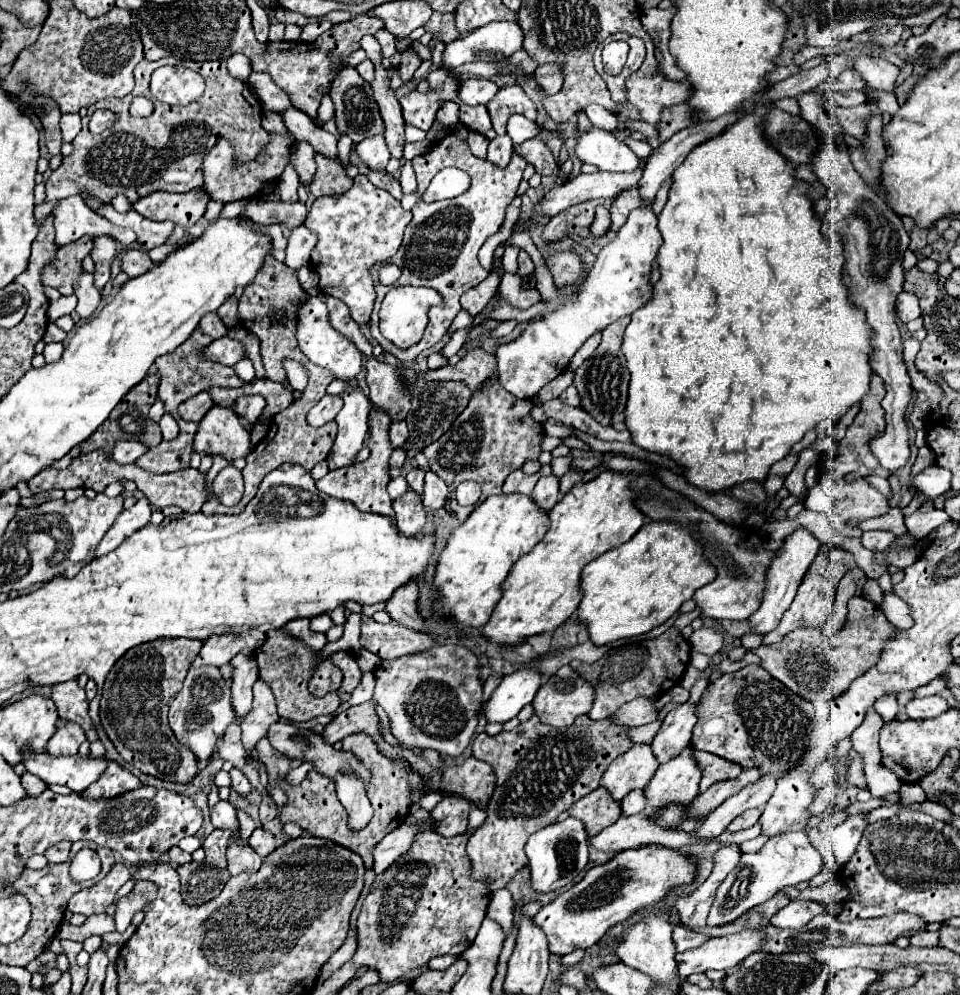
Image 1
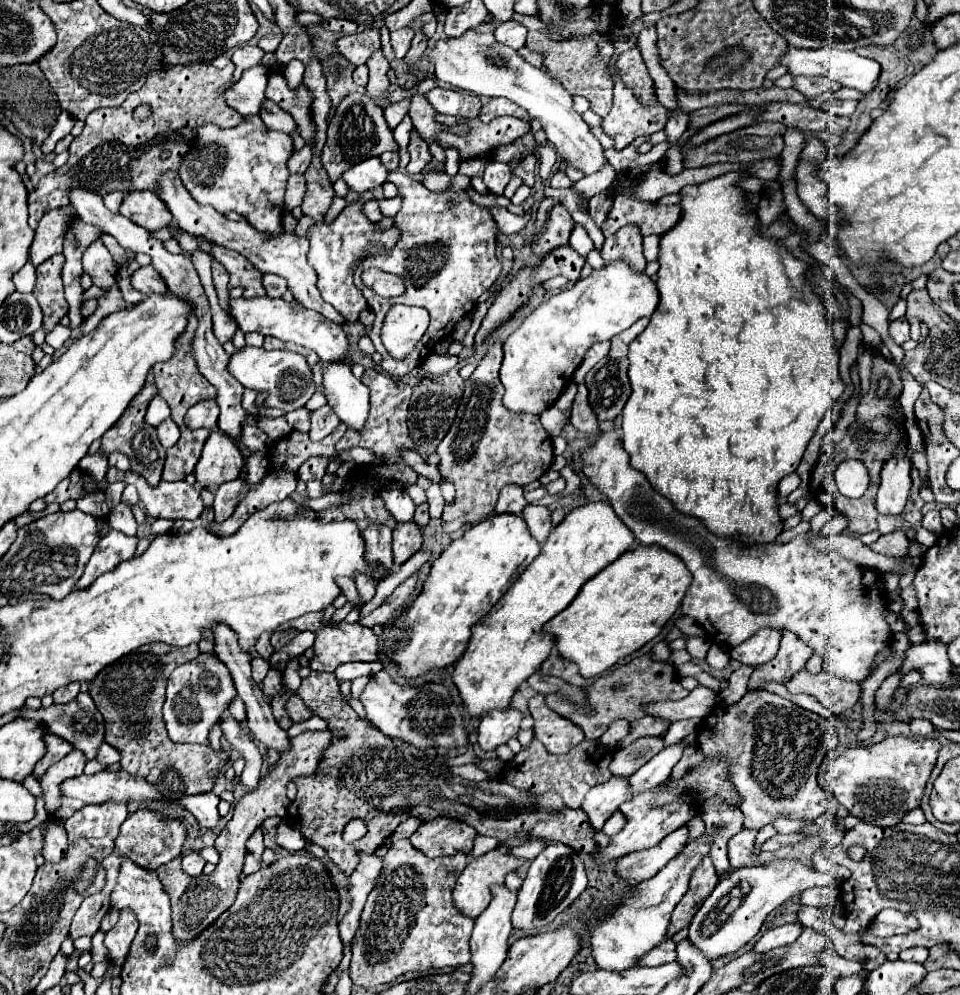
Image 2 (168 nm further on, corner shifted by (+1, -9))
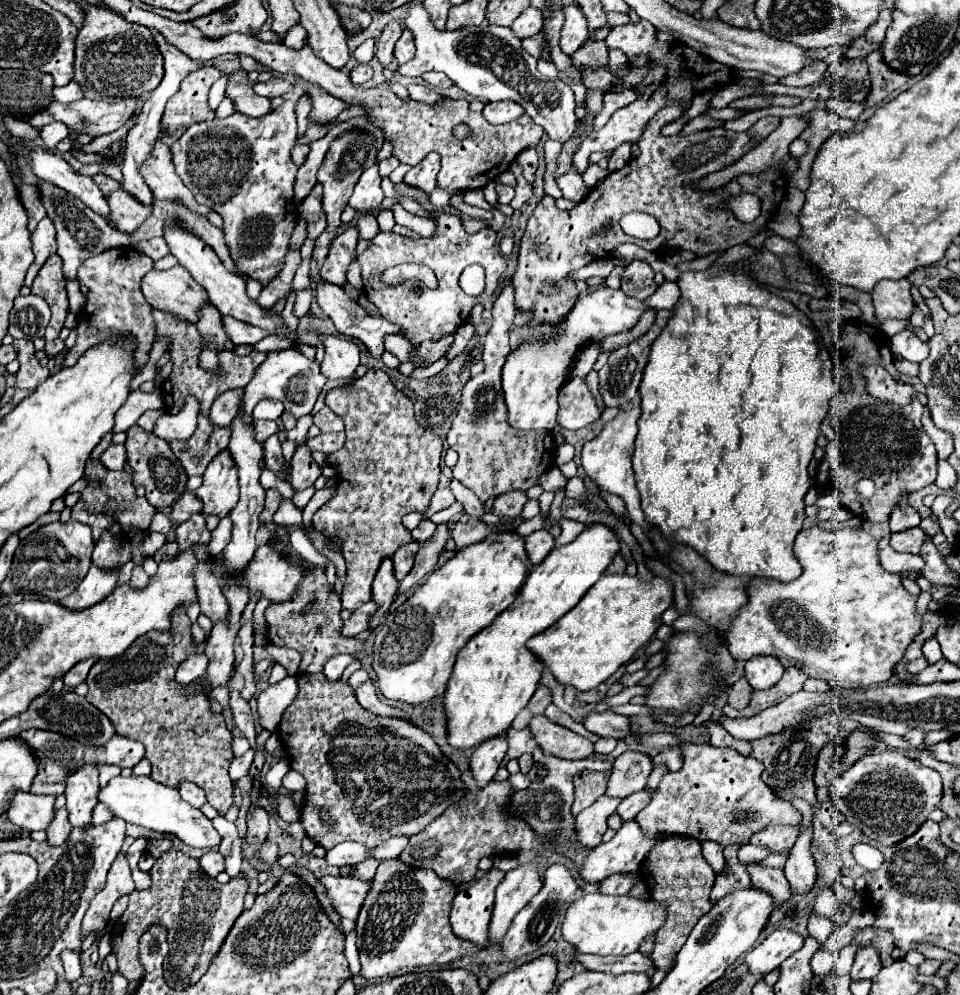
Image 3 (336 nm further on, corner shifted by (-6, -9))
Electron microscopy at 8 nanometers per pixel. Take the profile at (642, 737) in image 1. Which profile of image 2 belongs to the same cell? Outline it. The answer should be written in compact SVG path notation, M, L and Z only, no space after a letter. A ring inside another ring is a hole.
M655 736L655 738L639 738L631 746L615 750L613 760L609 764L609 770L611 770L613 776L629 778L643 764L647 764L647 760L651 760L661 748L663 748L663 740L659 736Z

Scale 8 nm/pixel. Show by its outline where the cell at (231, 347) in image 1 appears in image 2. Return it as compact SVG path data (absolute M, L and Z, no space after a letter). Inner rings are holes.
M243 348L231 356L229 362L229 372L245 386L255 392L265 392L265 406L269 408L281 408L285 412L297 410L307 404L307 400L315 392L315 382L311 368L307 366L305 358L297 352L289 350L265 350L265 348Z

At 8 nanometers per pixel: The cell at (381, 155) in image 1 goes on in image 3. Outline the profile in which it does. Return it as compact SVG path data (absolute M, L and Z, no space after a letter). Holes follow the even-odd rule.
M378 166L364 170L348 204L358 212L372 212L374 208L378 208L384 198L380 182L382 182L382 178L378 174Z

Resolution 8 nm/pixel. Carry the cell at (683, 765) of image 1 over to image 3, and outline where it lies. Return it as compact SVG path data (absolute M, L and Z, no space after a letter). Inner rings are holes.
M626 820L610 842L598 844L588 854L580 876L586 882L602 882L616 872L636 872L648 856L650 848L662 840L664 838L644 836L636 820Z

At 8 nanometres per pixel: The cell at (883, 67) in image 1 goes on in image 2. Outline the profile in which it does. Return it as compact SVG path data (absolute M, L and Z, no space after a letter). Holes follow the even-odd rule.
M791 48L779 58L779 64L783 64L787 68L789 74L793 76L825 76L841 86L849 86L855 88L859 92L869 92L873 90L881 66L875 60L863 58L857 52L847 52L847 50L835 50L835 48L817 48L817 50L807 50L807 48Z

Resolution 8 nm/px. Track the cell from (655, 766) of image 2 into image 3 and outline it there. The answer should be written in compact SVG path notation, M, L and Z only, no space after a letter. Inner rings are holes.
M642 788L640 792L636 792L636 794L632 794L632 796L626 796L626 798L620 802L620 806L616 808L616 812L622 816L622 820L634 818L634 816L648 804L648 800L652 800L652 792L654 792L654 790Z

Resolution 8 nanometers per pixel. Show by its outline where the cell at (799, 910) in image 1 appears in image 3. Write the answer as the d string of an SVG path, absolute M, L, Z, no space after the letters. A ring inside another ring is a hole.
M776 930L772 932L760 946L750 950L744 962L750 966L748 970L754 974L768 974L778 968L788 956L800 950L804 938L792 930Z

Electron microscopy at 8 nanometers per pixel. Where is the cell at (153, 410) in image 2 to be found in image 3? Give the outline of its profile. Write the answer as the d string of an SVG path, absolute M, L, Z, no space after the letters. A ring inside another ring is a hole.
M158 408L158 410L146 410L140 418L138 418L138 426L140 428L144 428L144 430L152 430L154 428L154 424L156 424L156 420L162 416L166 412L166 408Z

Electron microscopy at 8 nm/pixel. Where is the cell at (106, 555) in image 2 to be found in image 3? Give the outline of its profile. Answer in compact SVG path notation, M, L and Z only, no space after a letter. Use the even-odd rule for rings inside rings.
M92 564L88 576L82 580L82 584L76 588L76 592L68 594L64 600L60 600L60 604L64 604L66 608L72 608L72 610L88 608L88 606L96 604L98 600L102 600L104 596L108 596L116 588L118 576L120 576L120 572L100 572L100 568L96 568Z

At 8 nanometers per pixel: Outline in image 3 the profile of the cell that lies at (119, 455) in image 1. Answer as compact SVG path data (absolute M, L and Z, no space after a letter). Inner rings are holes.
M110 444L108 450L102 454L100 462L108 470L122 470L124 464L126 464L126 448L124 448L124 444Z

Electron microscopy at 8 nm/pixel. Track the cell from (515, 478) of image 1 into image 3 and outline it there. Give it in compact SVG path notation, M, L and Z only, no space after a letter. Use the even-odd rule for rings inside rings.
M506 492L504 496L498 496L498 498L494 500L492 512L494 512L496 516L500 516L500 518L502 518L502 516L516 518L516 516L520 516L526 500L528 500L528 498L526 498L524 492Z

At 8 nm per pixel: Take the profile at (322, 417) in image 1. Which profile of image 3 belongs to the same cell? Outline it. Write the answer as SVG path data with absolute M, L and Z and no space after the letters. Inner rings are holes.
M322 408L318 414L314 414L314 424L320 428L320 432L340 432L344 430L344 422L338 414L334 414L330 408Z

